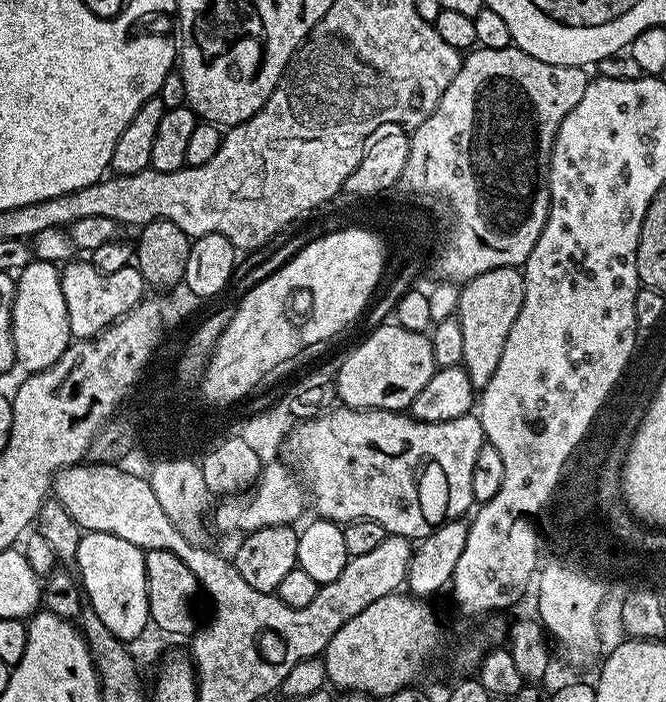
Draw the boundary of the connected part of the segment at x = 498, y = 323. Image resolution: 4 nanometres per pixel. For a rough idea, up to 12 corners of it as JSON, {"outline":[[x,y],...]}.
{"outline":[[524,274],[461,287],[462,367],[483,390],[522,310]]}

